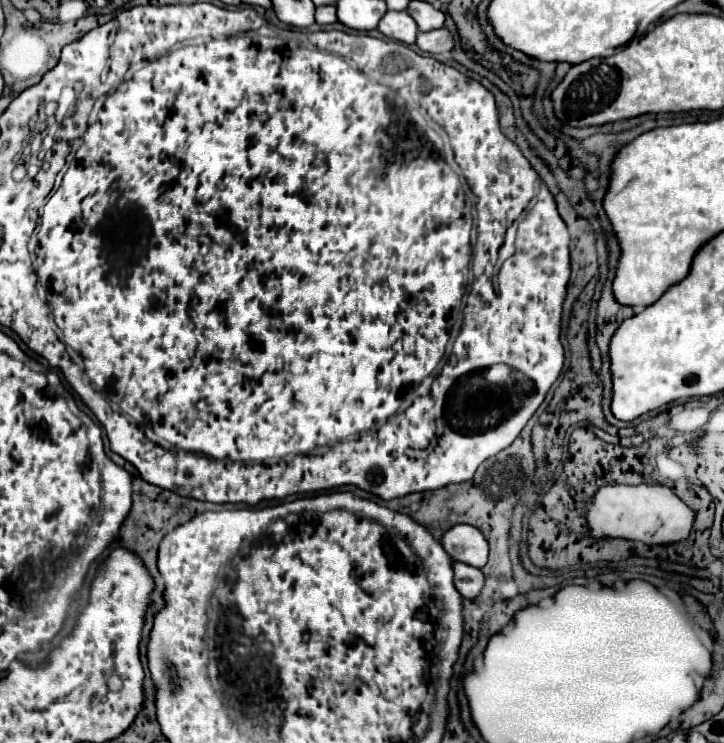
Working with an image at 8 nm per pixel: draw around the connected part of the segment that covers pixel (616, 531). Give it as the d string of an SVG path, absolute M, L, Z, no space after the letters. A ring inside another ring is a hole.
M604 485L594 499L588 503L588 513L586 513L590 531L588 535L594 539L600 537L624 537L624 539L634 539L642 541L648 545L666 545L672 541L680 541L688 537L692 521L694 521L694 511L686 507L670 489L660 487L660 485Z

